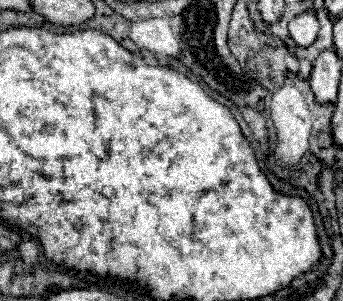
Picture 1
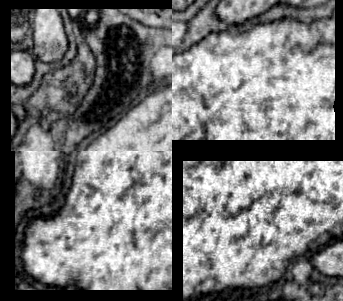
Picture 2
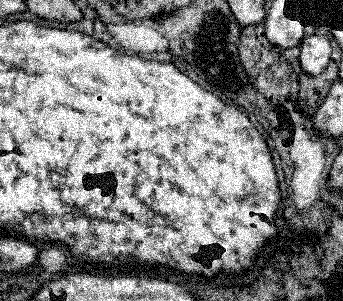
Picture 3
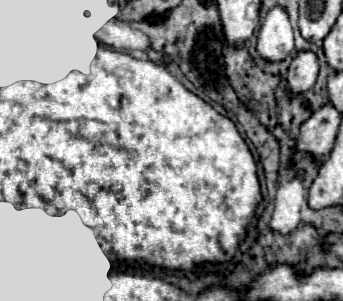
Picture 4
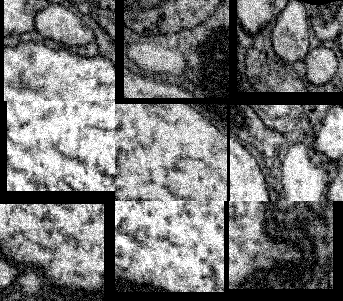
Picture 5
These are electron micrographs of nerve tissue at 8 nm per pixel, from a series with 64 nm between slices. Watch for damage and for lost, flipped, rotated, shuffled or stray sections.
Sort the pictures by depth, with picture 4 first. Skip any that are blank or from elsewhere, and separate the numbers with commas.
4, 3, 5, 2, 1

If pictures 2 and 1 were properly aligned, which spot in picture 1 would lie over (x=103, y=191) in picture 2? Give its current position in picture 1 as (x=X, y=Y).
(x=226, y=182)

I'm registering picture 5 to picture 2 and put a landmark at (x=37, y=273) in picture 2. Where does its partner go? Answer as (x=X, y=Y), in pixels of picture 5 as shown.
(x=301, y=281)

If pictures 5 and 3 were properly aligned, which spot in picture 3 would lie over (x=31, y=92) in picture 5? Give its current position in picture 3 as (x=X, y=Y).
(x=33, y=76)

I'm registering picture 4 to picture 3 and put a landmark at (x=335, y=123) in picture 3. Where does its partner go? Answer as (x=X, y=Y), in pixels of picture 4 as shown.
(x=325, y=132)

